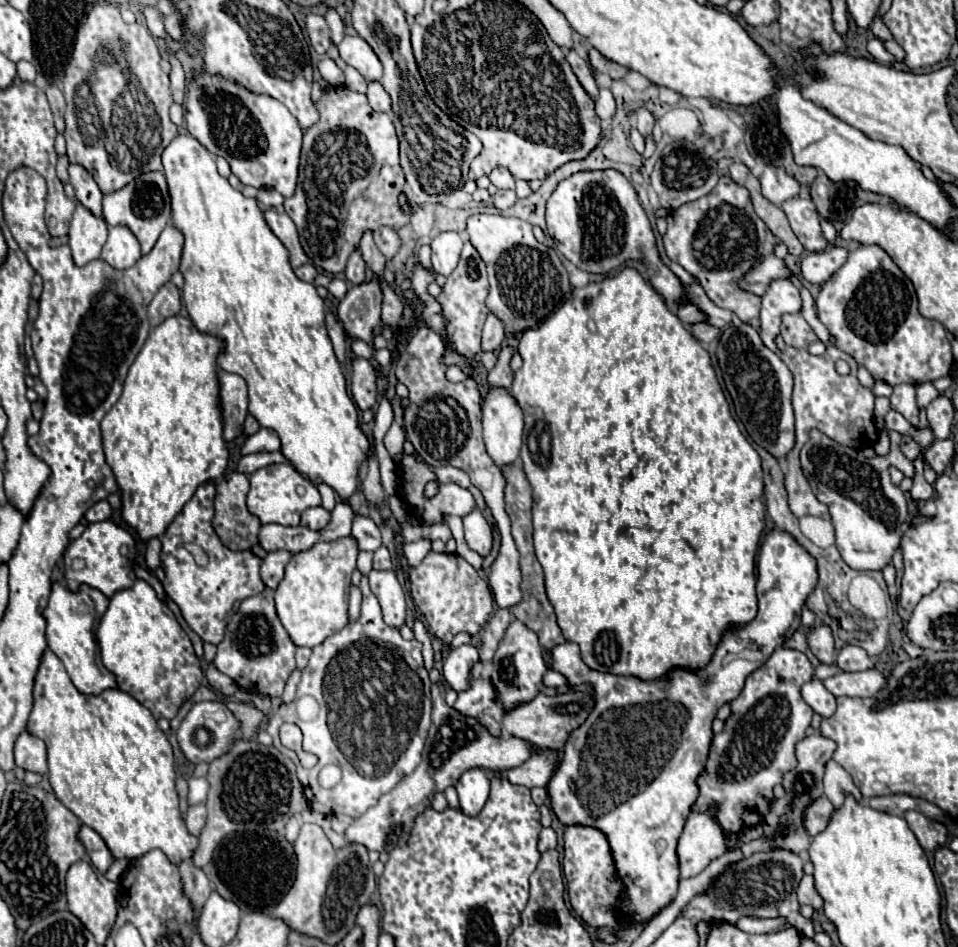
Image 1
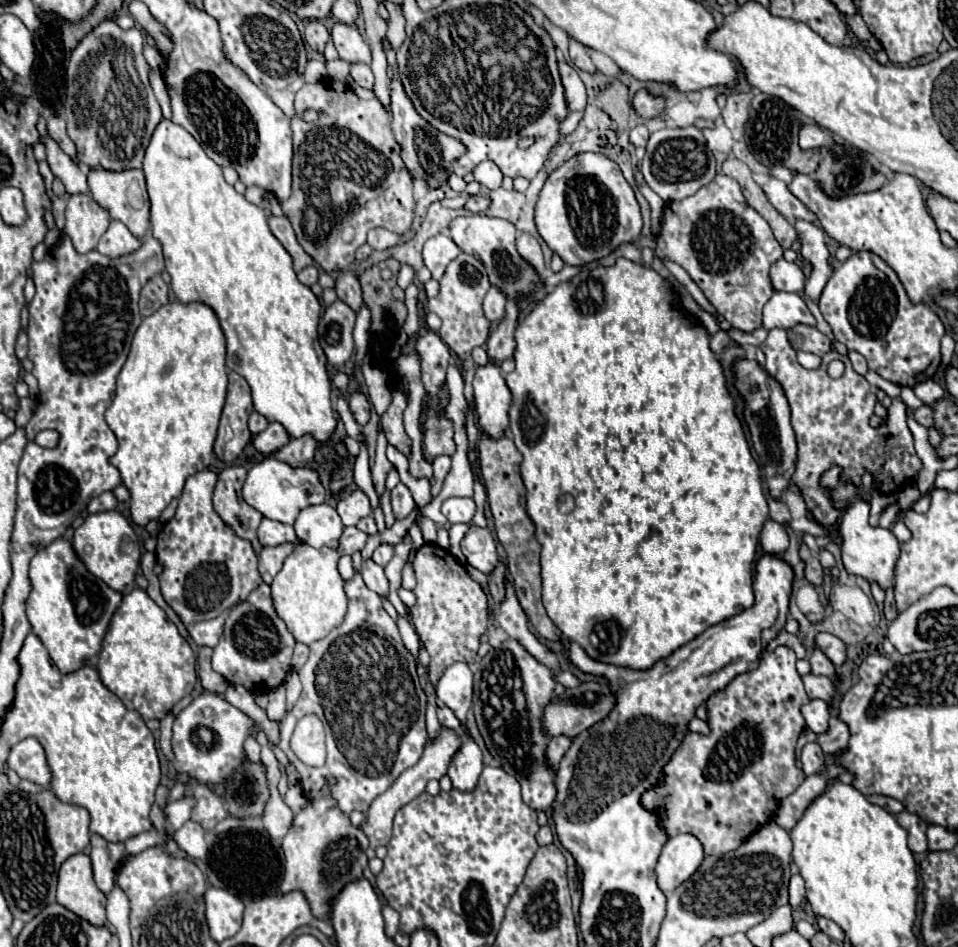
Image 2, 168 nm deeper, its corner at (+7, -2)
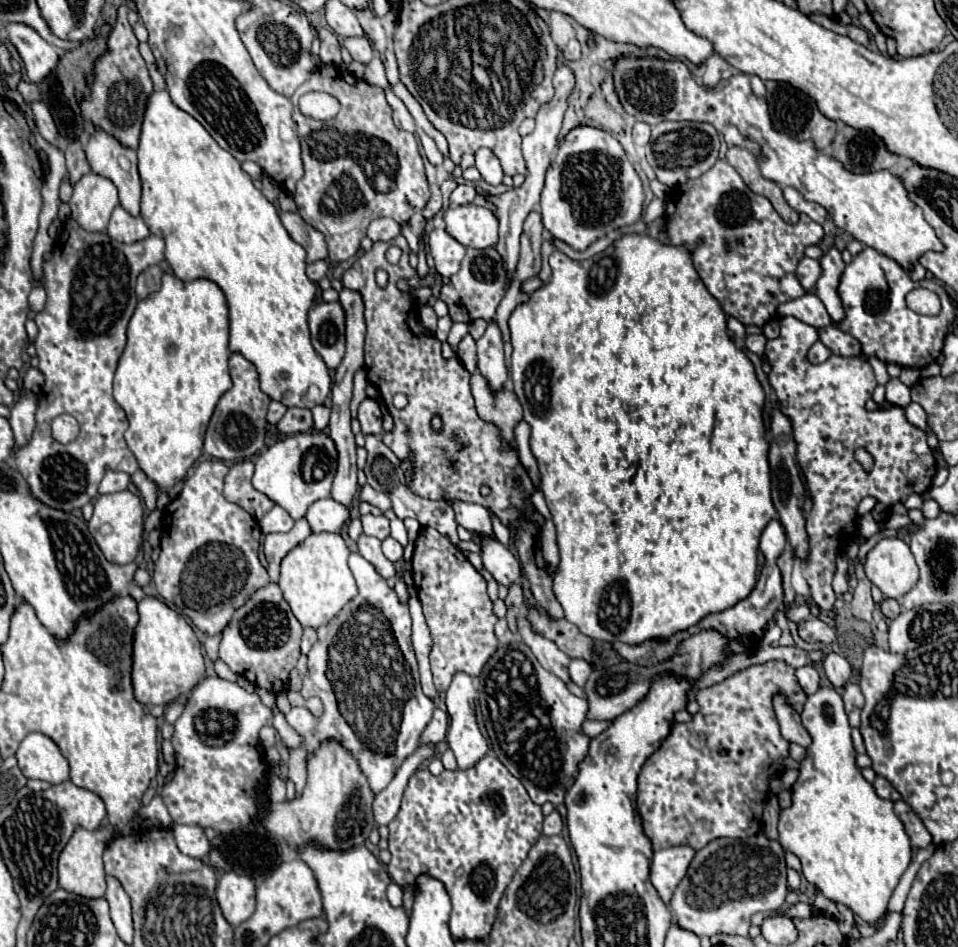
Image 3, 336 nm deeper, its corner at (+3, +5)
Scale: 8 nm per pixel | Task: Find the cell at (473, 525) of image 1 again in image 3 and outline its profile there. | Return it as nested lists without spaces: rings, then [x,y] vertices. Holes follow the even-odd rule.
[[[472,532],[472,540],[480,546],[482,564],[496,582],[510,586],[520,578],[520,562],[502,542],[498,542],[494,536],[484,536],[480,532]]]

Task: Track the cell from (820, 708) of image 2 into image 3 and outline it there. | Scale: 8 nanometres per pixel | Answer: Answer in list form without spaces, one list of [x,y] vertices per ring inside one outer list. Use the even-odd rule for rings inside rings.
[[[822,686],[818,692],[808,696],[802,710],[802,724],[812,736],[812,746],[808,748],[808,758],[800,764],[800,776],[792,788],[792,806],[780,812],[780,842],[786,850],[794,852],[800,858],[804,878],[828,900],[844,904],[860,920],[876,924],[878,920],[890,916],[888,900],[912,860],[908,834],[904,832],[900,818],[894,814],[894,804],[880,798],[874,792],[872,784],[862,778],[860,768],[854,764],[856,752],[852,746],[850,724],[840,694],[834,688]]]

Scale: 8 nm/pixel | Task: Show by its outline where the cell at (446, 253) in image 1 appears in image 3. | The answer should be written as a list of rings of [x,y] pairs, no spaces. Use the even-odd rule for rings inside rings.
[[[434,228],[428,234],[428,246],[436,262],[436,272],[440,276],[452,276],[460,270],[460,260],[464,258],[466,248],[456,238],[452,238],[446,230]]]

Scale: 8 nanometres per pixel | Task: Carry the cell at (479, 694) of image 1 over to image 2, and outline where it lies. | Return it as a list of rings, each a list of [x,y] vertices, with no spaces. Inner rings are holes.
[[[448,707],[438,709],[438,721],[440,721],[440,725],[446,727],[446,729],[458,729],[458,727],[460,727],[460,721],[452,715],[452,711],[448,711]]]

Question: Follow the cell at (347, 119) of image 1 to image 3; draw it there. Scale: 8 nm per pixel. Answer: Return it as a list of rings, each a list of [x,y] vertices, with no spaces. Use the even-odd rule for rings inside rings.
[[[320,66],[314,70],[292,96],[296,132],[302,144],[304,176],[294,192],[298,214],[324,234],[328,244],[330,262],[338,264],[354,256],[360,248],[360,240],[366,236],[366,228],[374,218],[388,216],[398,224],[406,224],[416,212],[424,210],[430,188],[424,174],[424,164],[418,154],[418,140],[414,134],[398,130],[392,122],[392,110],[386,104],[384,90],[358,80],[354,74],[334,68]],[[322,90],[338,98],[340,112],[334,120],[320,122],[306,118],[298,110],[298,98],[306,92]],[[374,176],[388,176],[388,192],[378,192]],[[324,222],[358,222],[356,228],[336,234]]]

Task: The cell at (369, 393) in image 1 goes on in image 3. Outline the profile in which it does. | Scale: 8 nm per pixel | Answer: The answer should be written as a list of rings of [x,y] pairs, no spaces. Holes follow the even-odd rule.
[[[366,398],[358,406],[358,422],[362,426],[362,434],[380,434],[382,432],[382,414],[376,400]]]

